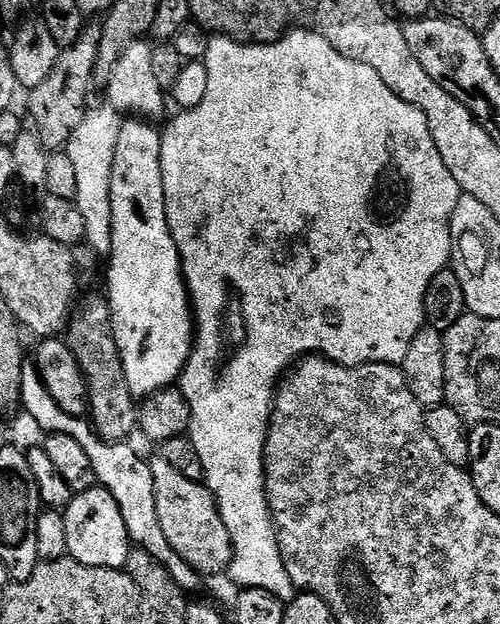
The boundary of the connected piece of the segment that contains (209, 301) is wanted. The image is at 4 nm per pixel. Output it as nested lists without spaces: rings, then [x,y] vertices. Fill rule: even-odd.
[[[292,28],[290,31],[284,33],[278,41],[271,41],[268,45],[244,43],[242,41],[235,41],[232,37],[215,35],[212,36],[211,42],[209,43],[209,51],[205,51],[202,63],[205,71],[209,71],[209,83],[207,84],[201,103],[192,109],[176,112],[176,117],[168,123],[167,129],[164,128],[162,130],[165,207],[167,208],[167,218],[169,219],[169,231],[177,243],[177,251],[183,264],[183,278],[187,284],[187,294],[191,297],[191,307],[195,315],[195,345],[191,348],[191,354],[185,363],[183,374],[179,377],[177,387],[183,392],[185,399],[189,403],[189,411],[191,412],[189,436],[193,447],[197,447],[197,455],[201,459],[203,481],[206,484],[207,490],[212,493],[215,501],[219,505],[221,519],[225,519],[225,527],[229,531],[229,539],[233,543],[233,559],[231,560],[231,566],[226,571],[226,576],[228,578],[231,577],[232,583],[239,585],[238,588],[240,590],[260,589],[261,591],[269,591],[269,595],[277,595],[277,599],[281,599],[286,603],[296,597],[297,590],[293,579],[289,579],[289,571],[285,571],[285,563],[281,559],[281,547],[277,539],[275,520],[271,518],[271,508],[267,502],[267,477],[263,474],[263,452],[265,451],[265,443],[267,442],[267,427],[271,424],[271,410],[273,408],[277,386],[284,376],[285,371],[290,370],[296,362],[308,355],[328,357],[330,361],[336,361],[338,365],[402,366],[405,355],[409,351],[409,343],[413,343],[413,335],[417,335],[417,331],[425,328],[427,319],[425,315],[425,291],[429,291],[429,283],[433,283],[433,275],[437,275],[443,269],[448,268],[451,260],[451,220],[453,219],[453,211],[459,202],[461,190],[457,179],[453,179],[453,175],[449,173],[449,167],[445,167],[445,159],[441,159],[441,151],[437,151],[437,143],[433,143],[433,135],[429,131],[429,123],[425,119],[425,115],[421,115],[421,111],[417,111],[417,107],[405,103],[405,99],[393,95],[393,91],[389,91],[389,87],[385,87],[385,83],[381,83],[381,75],[377,75],[377,71],[373,71],[373,67],[365,67],[365,63],[357,63],[353,59],[345,59],[345,55],[341,55],[341,51],[334,49],[321,35],[311,33],[308,29]],[[230,285],[239,292],[239,305],[243,308],[241,324],[245,332],[241,344],[236,348],[240,349],[232,355],[231,362],[218,373],[219,356],[223,353],[223,337],[219,334],[219,328],[222,327],[223,321],[221,318],[215,317],[215,313],[221,312],[226,307],[227,288]]]

